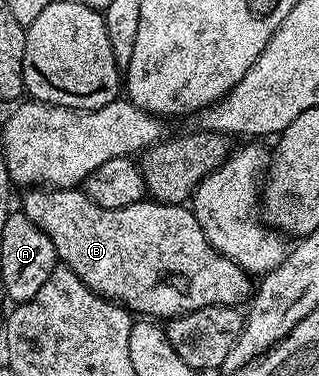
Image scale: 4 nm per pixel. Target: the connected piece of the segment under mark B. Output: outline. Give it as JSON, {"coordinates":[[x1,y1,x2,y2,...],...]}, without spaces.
{"coordinates":[[31,187,23,197,21,212,53,243,59,261,68,265,94,293,126,305,132,314,147,319,170,319,210,305,238,306,253,293,253,281,237,263,225,259,205,239,205,233,186,204,166,205,144,199,129,207,103,207,89,199,82,188]]}

